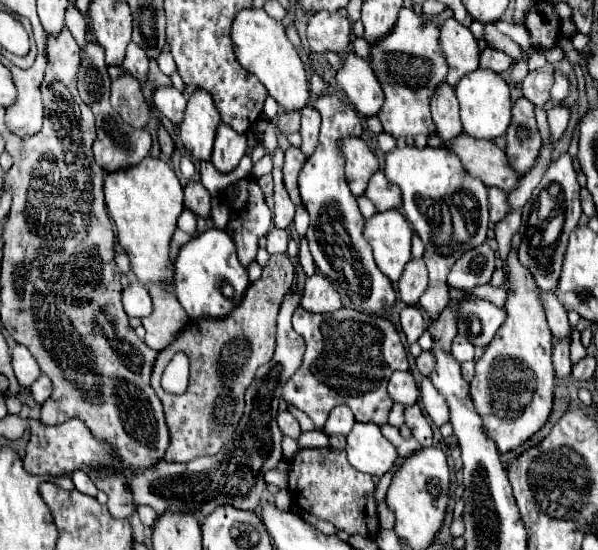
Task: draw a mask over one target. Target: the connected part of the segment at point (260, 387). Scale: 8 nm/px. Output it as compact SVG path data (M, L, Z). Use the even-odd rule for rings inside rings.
M295 288L291 290L279 310L277 320L277 348L271 364L261 366L251 388L247 388L245 398L247 400L247 412L243 414L243 420L239 422L239 428L235 430L235 436L225 444L223 452L211 458L199 458L189 464L171 464L171 462L157 462L155 468L145 468L137 472L123 472L135 504L147 504L157 514L165 510L173 512L185 512L193 514L197 520L203 520L209 516L217 506L231 504L241 510L257 510L265 492L265 472L269 468L275 468L275 464L281 460L281 440L283 434L277 426L277 410L281 400L281 390L285 382L301 368L303 354L305 354L305 342L299 338L299 334L291 326L293 312L301 304L301 292Z

